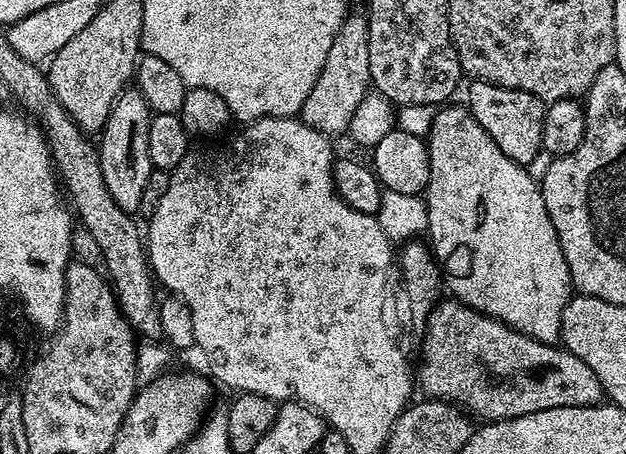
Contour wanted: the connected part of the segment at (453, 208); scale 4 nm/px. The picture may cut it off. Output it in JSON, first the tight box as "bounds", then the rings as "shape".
{"bounds":[426,105,574,343],"shape":[[[444,105],[435,112],[433,117],[432,131],[429,132],[426,142],[430,153],[430,181],[426,192],[426,202],[428,204],[428,228],[427,238],[430,240],[431,250],[436,256],[436,262],[442,272],[443,282],[446,284],[453,296],[465,303],[467,307],[473,307],[476,311],[481,311],[484,315],[489,315],[491,319],[499,319],[500,322],[512,327],[515,331],[521,331],[523,335],[534,337],[543,343],[556,343],[562,335],[562,317],[569,299],[574,294],[570,269],[566,265],[566,257],[562,257],[562,245],[558,241],[558,233],[554,233],[554,221],[550,221],[550,213],[546,213],[546,201],[540,192],[540,184],[530,177],[527,166],[514,162],[478,125],[478,121],[468,110],[467,106],[452,107]]]}

